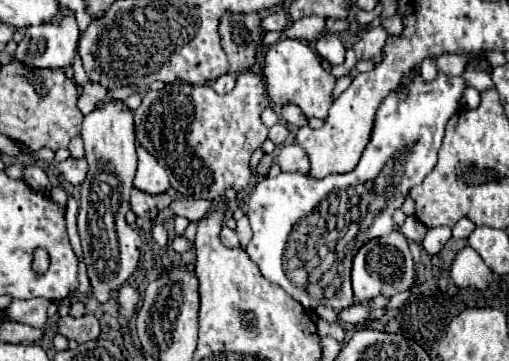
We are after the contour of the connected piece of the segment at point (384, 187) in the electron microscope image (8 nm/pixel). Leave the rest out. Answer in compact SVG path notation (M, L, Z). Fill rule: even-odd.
M420 73L406 83L406 89L392 93L382 101L376 113L372 139L360 157L360 163L350 173L332 173L324 179L312 179L308 173L292 171L280 173L276 177L264 177L250 195L248 217L254 231L252 241L246 245L246 255L258 265L260 273L270 281L280 285L290 297L294 297L306 309L316 309L318 305L332 307L336 311L350 307L354 303L350 269L356 251L370 239L390 235L394 231L392 213L404 203L408 191L424 181L424 177L434 169L436 155L442 145L444 127L448 119L460 109L460 97L466 89L464 77L448 77L438 73L430 83L422 81ZM350 187L356 189L360 201L350 201Z

